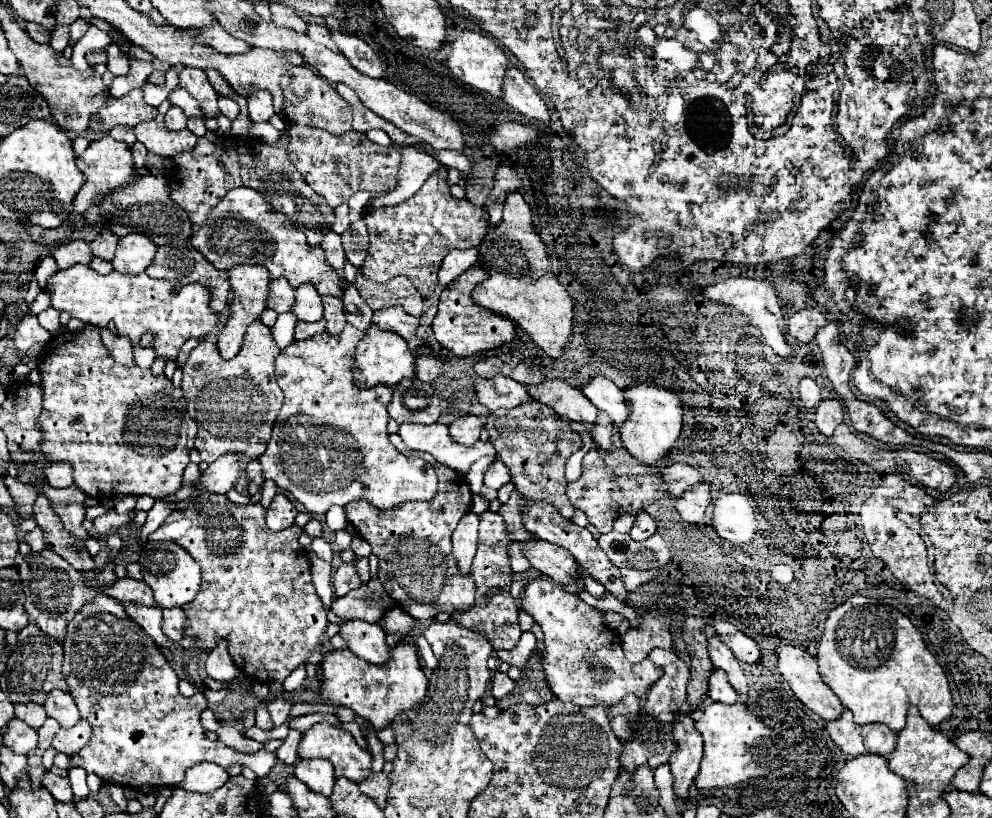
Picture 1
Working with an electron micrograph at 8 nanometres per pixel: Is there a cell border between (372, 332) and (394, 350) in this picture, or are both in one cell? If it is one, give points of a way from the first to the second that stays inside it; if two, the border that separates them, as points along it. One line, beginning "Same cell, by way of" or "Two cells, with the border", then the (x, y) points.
Same cell, by way of (388, 350)

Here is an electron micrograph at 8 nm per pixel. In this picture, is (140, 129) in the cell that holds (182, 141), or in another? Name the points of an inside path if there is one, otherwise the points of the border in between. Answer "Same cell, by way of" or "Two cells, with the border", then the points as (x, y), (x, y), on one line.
Same cell, by way of (177, 138)

